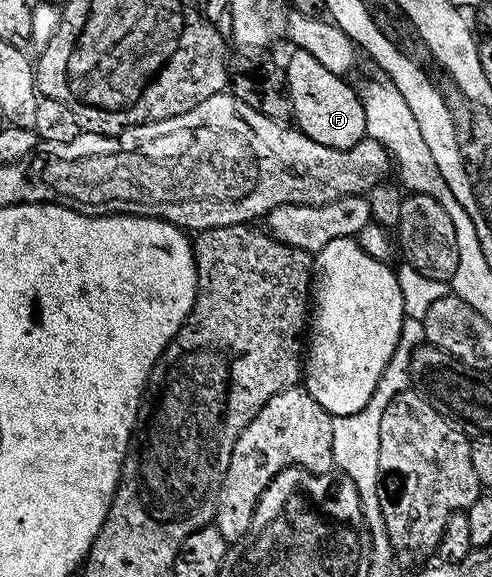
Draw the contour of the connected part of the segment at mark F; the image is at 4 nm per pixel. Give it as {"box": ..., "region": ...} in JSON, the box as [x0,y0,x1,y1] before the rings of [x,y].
{"box":[286,49,366,149],"region":[[[296,49],[286,60],[286,95],[292,100],[295,128],[322,143],[322,147],[349,149],[366,136],[366,111],[362,111],[360,97],[343,76],[322,67],[322,63],[305,50]]]}

